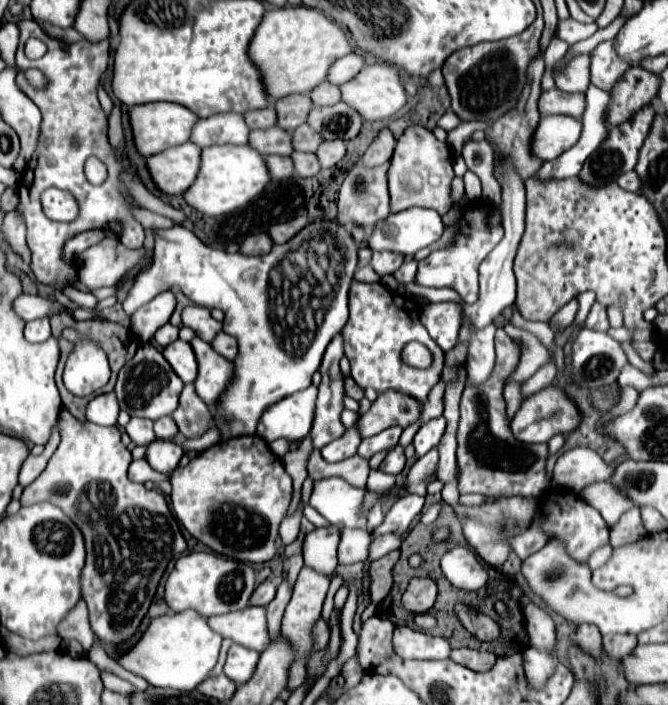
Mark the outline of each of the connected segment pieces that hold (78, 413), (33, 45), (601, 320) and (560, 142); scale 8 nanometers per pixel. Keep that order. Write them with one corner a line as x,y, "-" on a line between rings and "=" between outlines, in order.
58,367
58,371
56,371
56,385
58,385
58,389
60,389
62,403
68,407
68,411
70,411
76,419
80,419
82,423
86,423
86,405
90,403
90,399
92,399
94,395
76,397
76,395
68,393
66,387
64,387
64,383
62,383
62,367
=
28,39
30,43
26,43
26,53
30,53
30,59
38,59
46,53
46,45
40,39
=
594,303
584,327
594,329
594,331
608,331
608,317
606,317
606,307
600,307
600,303
=
568,115
542,117
530,141
530,153
540,161
556,159
580,139
582,123

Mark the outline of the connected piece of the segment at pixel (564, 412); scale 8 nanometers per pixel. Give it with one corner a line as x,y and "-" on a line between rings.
552,385
522,401
518,413
514,415
510,423
510,429
512,429
512,435
524,443
548,443
558,433
568,435
576,431
580,423
582,423
582,415
580,415
578,405
560,387

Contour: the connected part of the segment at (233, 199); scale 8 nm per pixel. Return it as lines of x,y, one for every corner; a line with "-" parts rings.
212,145
202,149
196,181
184,191
184,201
210,217
223,216
243,209
264,192
270,175
264,157
248,145

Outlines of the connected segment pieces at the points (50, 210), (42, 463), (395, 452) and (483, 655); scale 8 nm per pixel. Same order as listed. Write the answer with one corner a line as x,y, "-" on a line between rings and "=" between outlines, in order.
56,189
42,195
42,207
49,219
62,222
75,220
79,211
77,201
72,199
72,195
=
42,453
42,455
38,455
38,457
34,457
34,455
30,455
30,463
24,463
22,465
22,469
20,469
20,475
18,475
18,483
22,485
22,487
28,487
42,471
44,471
44,467
46,467
46,463
48,463
48,457
=
396,445
396,447
392,447
392,449
388,451
388,459
382,461
380,469
382,469
384,473
398,475
398,473
404,469
404,463
406,463
404,449
402,449
400,445
=
452,649
450,659
474,671
488,671
494,665
494,653
474,649

